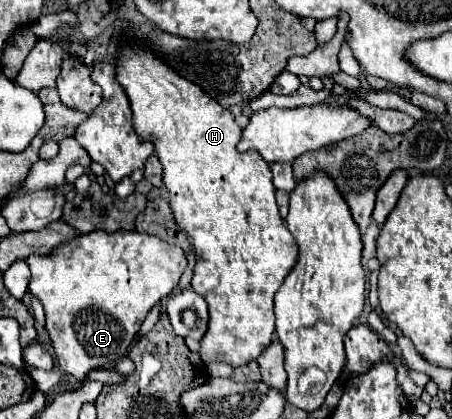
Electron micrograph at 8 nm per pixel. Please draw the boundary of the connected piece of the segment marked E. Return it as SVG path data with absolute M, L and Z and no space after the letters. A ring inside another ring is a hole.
M94 230L92 234L80 234L56 246L46 256L32 254L26 262L32 270L28 286L30 294L36 296L44 306L46 330L54 344L54 352L58 356L58 366L51 371L33 368L29 370L36 388L43 392L48 392L51 386L61 381L62 374L70 374L74 378L86 378L90 370L112 368L116 360L124 358L130 346L134 344L140 324L150 312L150 308L174 292L186 268L186 256L182 248L168 244L156 236L140 232L124 232L124 230L112 234L104 230Z

